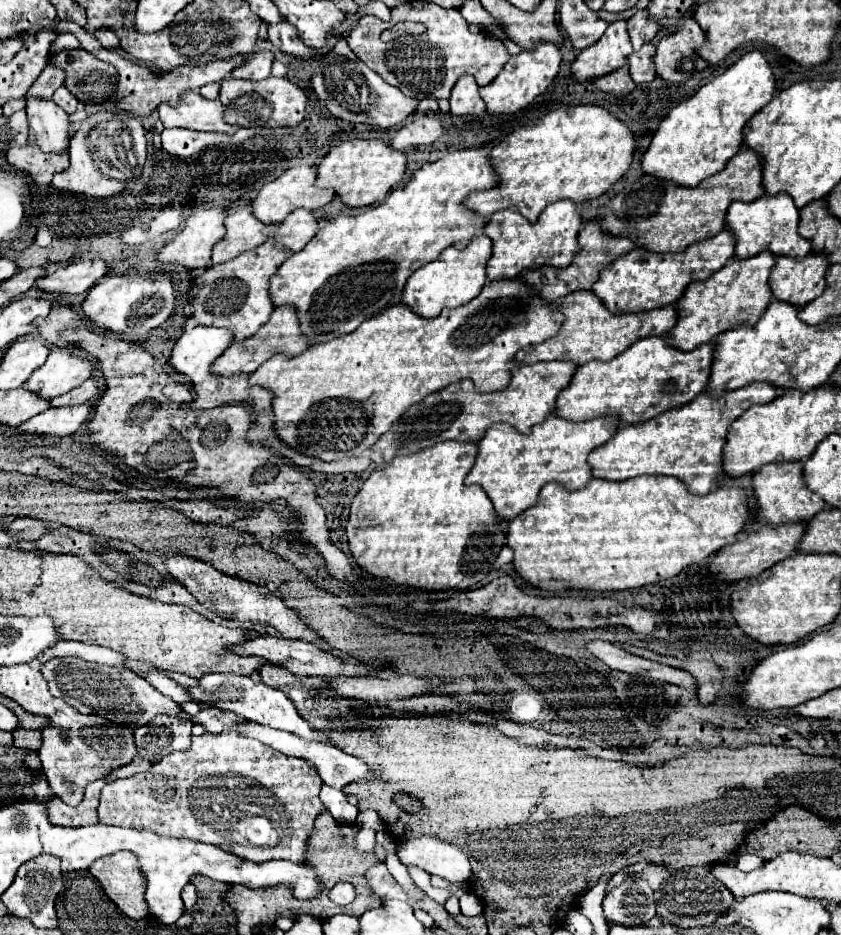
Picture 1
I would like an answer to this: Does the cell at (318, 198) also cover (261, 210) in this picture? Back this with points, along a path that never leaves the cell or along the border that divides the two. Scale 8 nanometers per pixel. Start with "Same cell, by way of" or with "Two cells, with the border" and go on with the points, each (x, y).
Same cell, by way of (277, 193)

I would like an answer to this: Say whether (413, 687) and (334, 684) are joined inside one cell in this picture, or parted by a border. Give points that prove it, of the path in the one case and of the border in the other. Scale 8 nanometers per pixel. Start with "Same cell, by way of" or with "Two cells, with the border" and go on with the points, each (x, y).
Same cell, by way of (374, 689)

